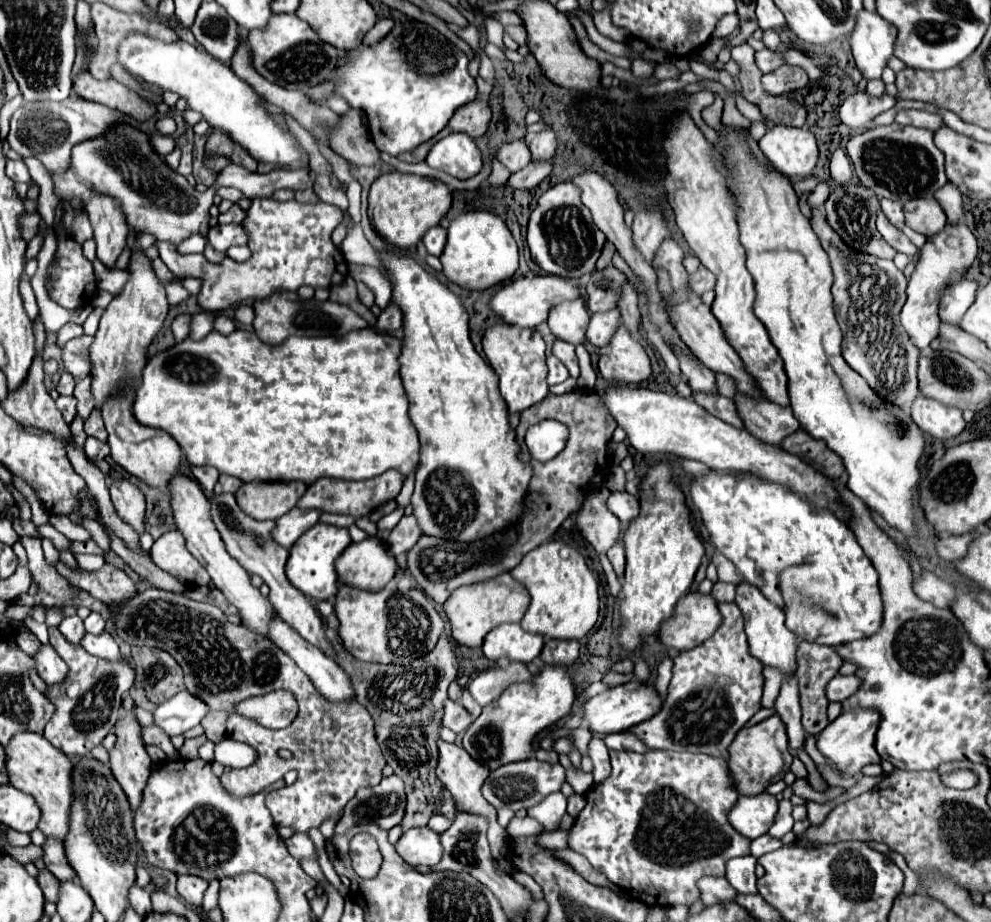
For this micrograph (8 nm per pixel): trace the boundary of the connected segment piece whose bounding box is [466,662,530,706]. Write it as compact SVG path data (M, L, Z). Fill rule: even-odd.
M510 662L506 668L488 668L488 670L480 672L466 686L466 690L480 706L486 706L494 698L498 698L498 694L506 686L510 686L510 682L518 682L518 680L526 680L526 678L530 678L530 672L526 670L526 666L518 664L518 662Z

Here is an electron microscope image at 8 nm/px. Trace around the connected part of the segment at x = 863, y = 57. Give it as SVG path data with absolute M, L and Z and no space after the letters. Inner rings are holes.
M862 10L858 26L850 38L852 54L858 70L866 80L880 80L888 60L894 56L896 30L890 22L874 12Z

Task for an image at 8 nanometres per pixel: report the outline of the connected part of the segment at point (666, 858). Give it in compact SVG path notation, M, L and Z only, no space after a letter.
M670 750L646 754L610 752L610 760L610 776L584 792L586 806L568 830L568 846L632 898L648 906L688 906L700 896L696 886L698 878L722 876L726 860L748 854L750 840L742 838L726 818L740 796L726 766L728 762L710 758L708 754L678 754Z

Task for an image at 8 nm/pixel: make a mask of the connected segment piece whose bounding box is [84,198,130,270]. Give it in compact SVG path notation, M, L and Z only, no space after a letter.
M94 198L90 206L84 206L88 212L94 240L98 246L98 260L108 268L116 268L116 260L120 252L126 248L126 236L130 228L126 222L122 222L122 214L118 214L118 208L110 198Z

